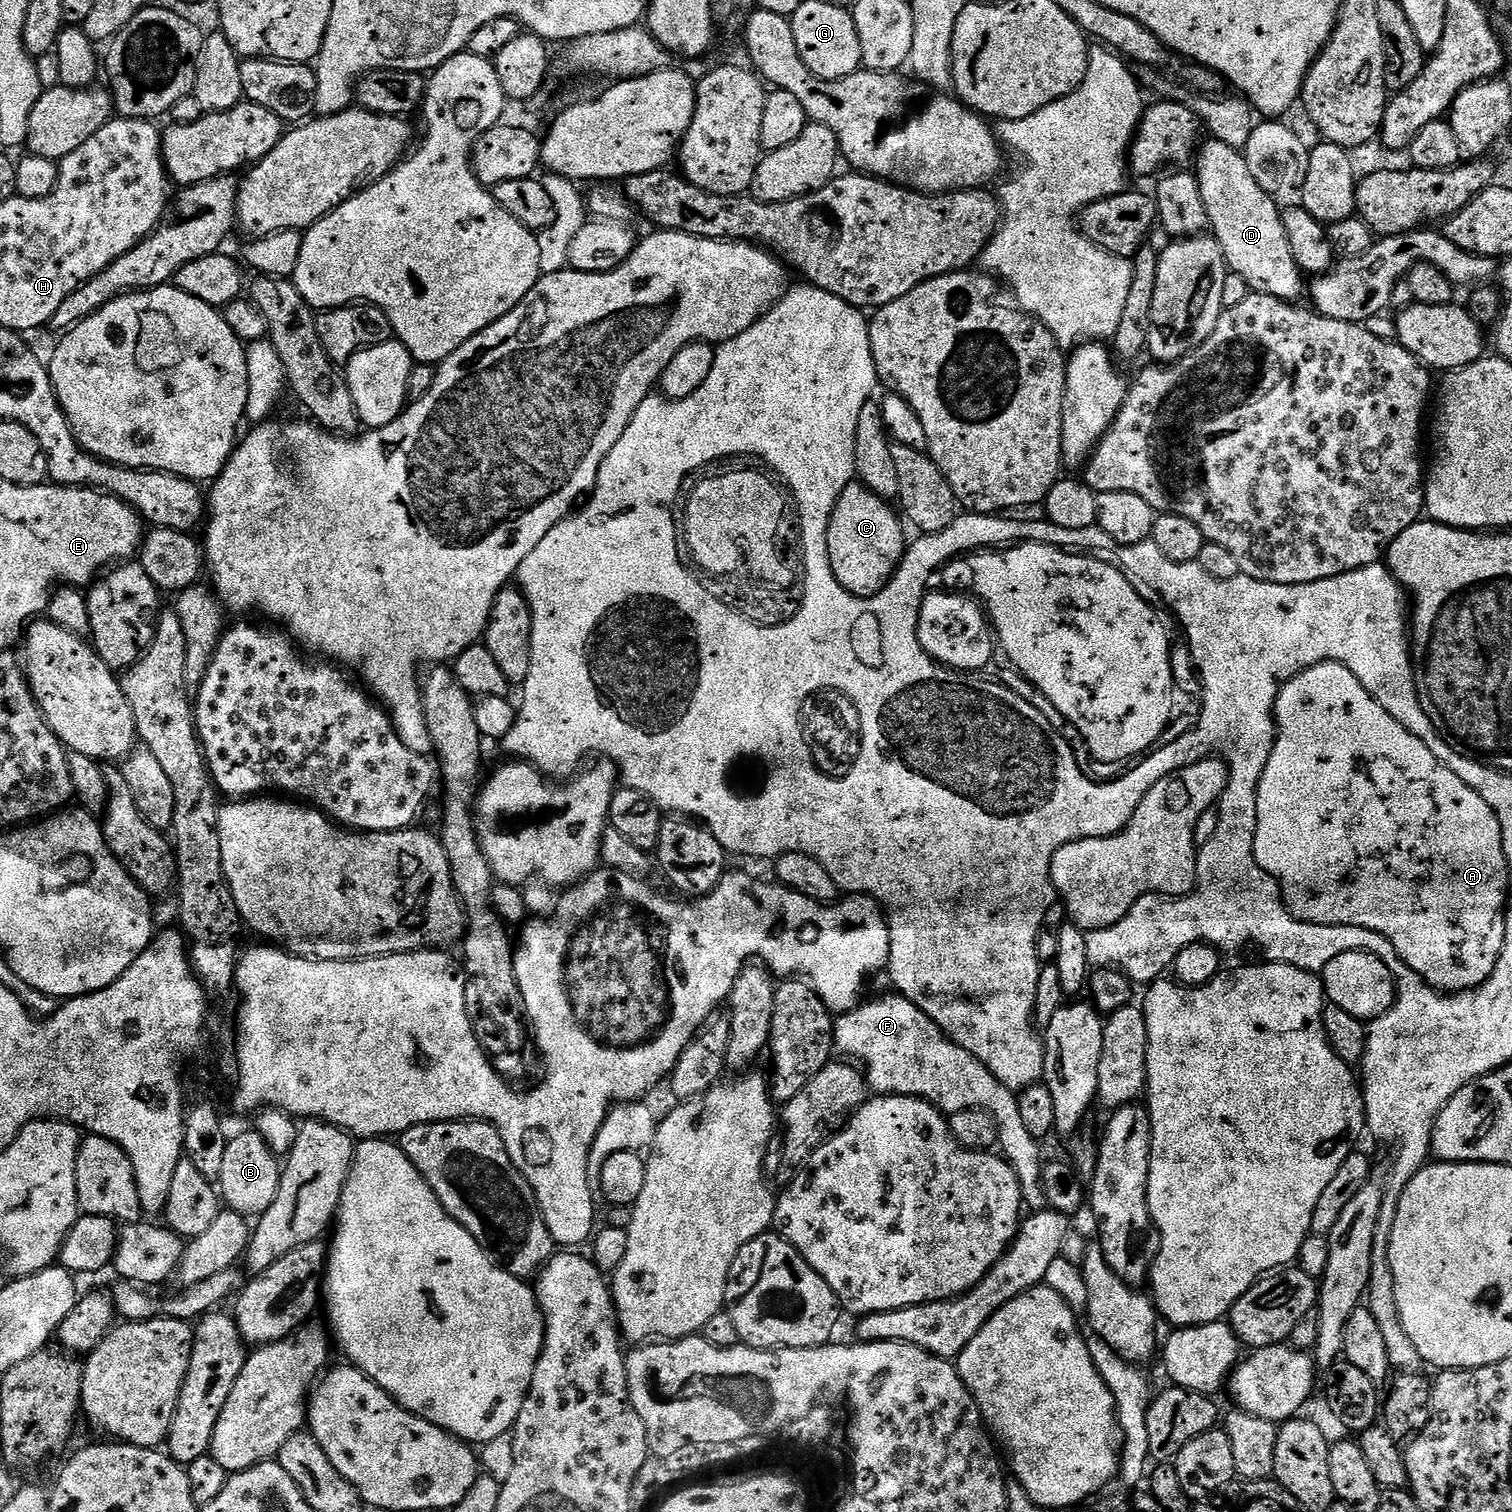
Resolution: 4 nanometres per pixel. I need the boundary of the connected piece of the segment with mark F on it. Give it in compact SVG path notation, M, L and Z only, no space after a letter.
M899 994L891 995L839 1013L834 1026L835 1051L859 1065L873 1093L918 1096L945 1114L977 1108L995 1117L1000 1129L999 1151L1018 1174L1025 1205L1032 1212L1045 1211L1049 1207L1042 1182L1046 1156L1040 1153L1041 1141L1030 1134L1018 1111L1017 1093L998 1082L981 1060L955 1044L914 1002Z

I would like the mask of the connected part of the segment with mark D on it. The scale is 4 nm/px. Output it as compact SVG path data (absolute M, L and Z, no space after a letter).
M1213 138L1205 139L1196 153L1194 175L1202 190L1202 202L1206 202L1211 235L1215 236L1222 246L1229 269L1242 274L1242 278L1246 278L1248 285L1255 291L1265 292L1279 300L1299 301L1298 298L1303 292L1305 295L1306 280L1296 265L1294 250L1290 250L1290 238L1286 236L1281 205L1276 205L1274 196L1258 186L1250 172L1245 153L1239 148L1226 145L1225 142Z

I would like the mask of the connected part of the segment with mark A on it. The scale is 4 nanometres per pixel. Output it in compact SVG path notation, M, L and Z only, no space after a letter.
M1328 660L1325 664L1318 666L1310 666L1305 672L1299 672L1294 678L1290 678L1290 682L1286 682L1280 687L1280 693L1276 699L1276 741L1274 750L1270 754L1270 762L1266 762L1266 770L1262 774L1262 782L1258 786L1258 826L1254 834L1254 858L1258 862L1258 866L1262 866L1262 870L1266 870L1266 874L1275 878L1280 886L1280 895L1284 897L1284 905L1288 907L1294 918L1305 920L1307 924L1362 926L1366 930L1374 930L1378 934L1390 938L1390 942L1394 942L1394 948L1398 950L1398 954L1406 964L1437 992L1445 994L1471 992L1472 989L1486 983L1498 966L1506 930L1510 927L1509 921L1504 921L1504 907L1508 904L1510 865L1506 860L1506 850L1503 849L1502 826L1498 826L1498 818L1494 814L1494 810L1490 810L1490 806L1486 806L1486 801L1478 794L1474 794L1474 790L1470 790L1470 786L1466 786L1466 782L1462 782L1462 778L1458 778L1458 774L1454 774L1454 770L1450 770L1441 760L1434 758L1434 754L1430 754L1430 750L1426 750L1426 742L1414 738L1414 734L1410 734L1410 730L1406 730L1406 726L1402 726L1402 722L1390 718L1390 714L1386 710L1382 710L1382 706L1378 706L1378 702L1372 697L1370 690L1366 690L1366 686L1362 686L1362 682L1358 682L1358 678L1352 671L1334 660Z

